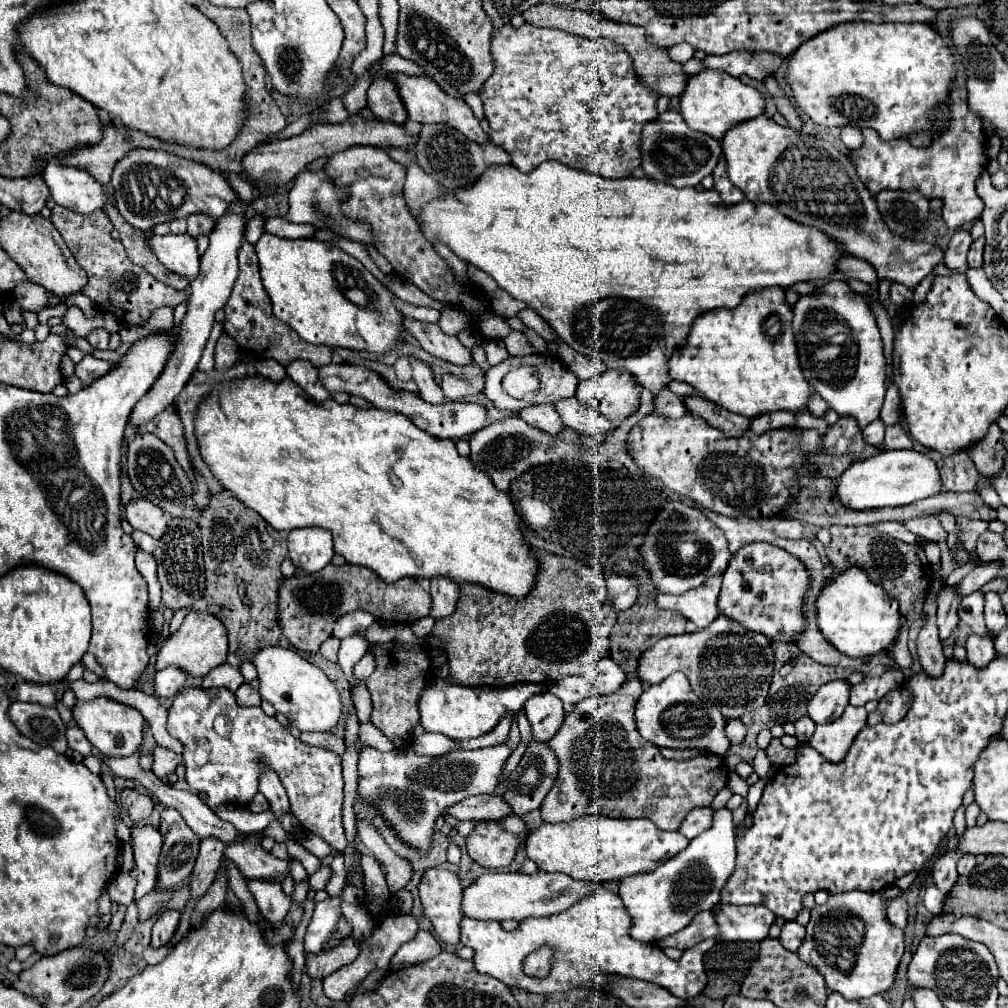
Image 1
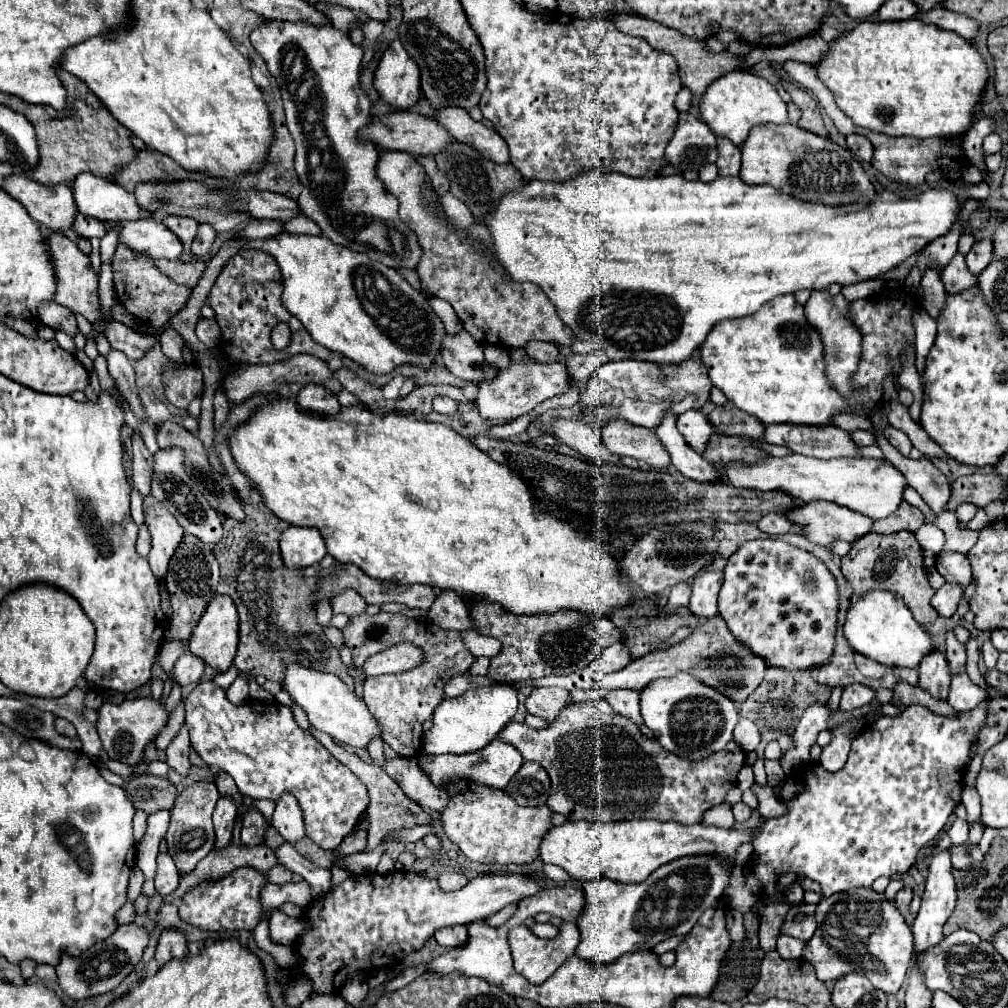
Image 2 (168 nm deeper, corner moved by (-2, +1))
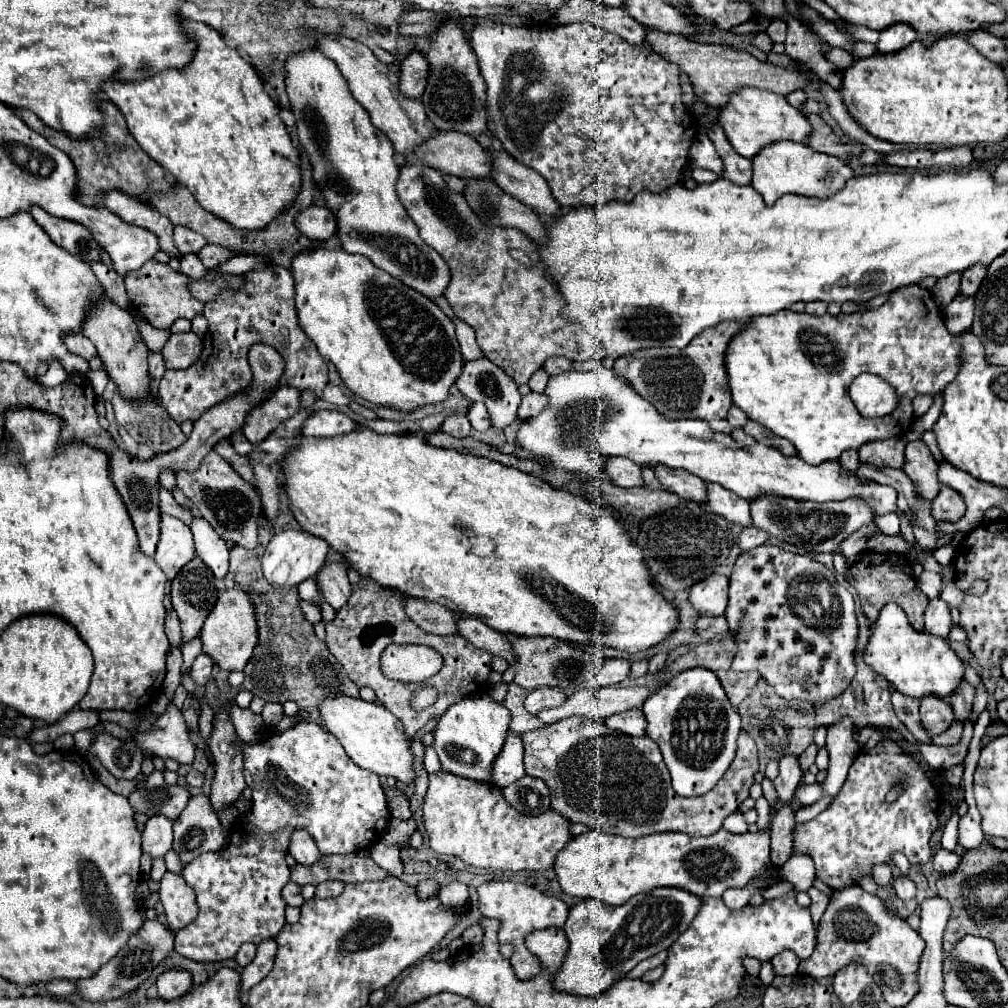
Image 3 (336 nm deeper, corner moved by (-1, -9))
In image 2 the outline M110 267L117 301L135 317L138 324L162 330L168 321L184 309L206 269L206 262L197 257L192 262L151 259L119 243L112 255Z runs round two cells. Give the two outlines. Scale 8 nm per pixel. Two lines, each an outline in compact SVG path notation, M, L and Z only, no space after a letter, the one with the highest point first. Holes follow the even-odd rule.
M123 243L116 247L109 263L117 301L135 317L138 324L152 326L160 331L174 315L184 309L187 300L191 298L193 289L174 282L157 270L153 259L127 249Z
M200 257L192 260L192 262L182 262L182 260L168 261L165 259L153 259L153 262L159 272L165 274L174 282L191 289L198 285L198 281L207 265Z

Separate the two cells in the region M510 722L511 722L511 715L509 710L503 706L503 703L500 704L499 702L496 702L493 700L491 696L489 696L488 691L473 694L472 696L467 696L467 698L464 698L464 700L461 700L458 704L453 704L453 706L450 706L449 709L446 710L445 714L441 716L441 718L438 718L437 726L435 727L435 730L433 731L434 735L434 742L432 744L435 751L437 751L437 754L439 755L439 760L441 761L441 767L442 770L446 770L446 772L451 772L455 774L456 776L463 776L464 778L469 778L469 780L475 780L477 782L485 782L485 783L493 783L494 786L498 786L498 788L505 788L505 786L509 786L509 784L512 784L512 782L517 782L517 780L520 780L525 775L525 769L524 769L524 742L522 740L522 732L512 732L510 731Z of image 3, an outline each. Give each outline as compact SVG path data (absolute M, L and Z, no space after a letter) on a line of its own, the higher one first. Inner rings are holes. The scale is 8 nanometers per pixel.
M488 691L467 696L458 704L453 704L446 710L445 714L438 718L437 726L433 731L434 742L432 744L435 751L439 755L442 770L451 772L456 776L463 776L469 780L477 782L492 783L492 769L494 760L499 756L501 749L503 749L505 739L507 739L510 732L511 715L509 710L493 700L489 696Z
M510 731L505 739L503 749L494 760L492 783L498 788L505 788L512 782L517 782L525 775L524 742L522 732Z

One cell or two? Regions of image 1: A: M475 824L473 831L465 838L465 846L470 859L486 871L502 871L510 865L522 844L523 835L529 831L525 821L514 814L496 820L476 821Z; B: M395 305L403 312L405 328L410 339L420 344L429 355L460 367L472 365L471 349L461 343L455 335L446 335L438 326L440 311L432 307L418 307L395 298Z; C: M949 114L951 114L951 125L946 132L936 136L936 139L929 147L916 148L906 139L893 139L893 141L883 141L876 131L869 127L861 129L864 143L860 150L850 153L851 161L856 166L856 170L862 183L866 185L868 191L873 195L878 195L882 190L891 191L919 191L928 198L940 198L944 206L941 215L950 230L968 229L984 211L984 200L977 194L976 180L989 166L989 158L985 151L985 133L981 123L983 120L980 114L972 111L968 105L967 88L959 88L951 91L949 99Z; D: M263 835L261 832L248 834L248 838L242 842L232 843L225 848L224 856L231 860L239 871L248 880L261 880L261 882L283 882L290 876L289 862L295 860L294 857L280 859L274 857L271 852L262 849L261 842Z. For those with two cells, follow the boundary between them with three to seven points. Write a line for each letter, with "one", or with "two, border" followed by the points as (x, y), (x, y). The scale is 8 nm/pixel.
A: two, border (501, 819), (499, 822), (509, 832), (522, 835)
B: two, border (407, 318), (411, 317), (436, 323)
C: one
D: one

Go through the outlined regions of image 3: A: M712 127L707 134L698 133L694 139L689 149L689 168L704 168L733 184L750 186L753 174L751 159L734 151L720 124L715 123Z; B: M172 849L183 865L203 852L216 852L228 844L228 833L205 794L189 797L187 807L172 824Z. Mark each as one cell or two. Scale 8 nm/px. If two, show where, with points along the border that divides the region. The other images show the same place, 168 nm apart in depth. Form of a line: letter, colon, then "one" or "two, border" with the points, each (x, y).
A: two, border (706, 134), (721, 158), (723, 164), (722, 176)
B: one

